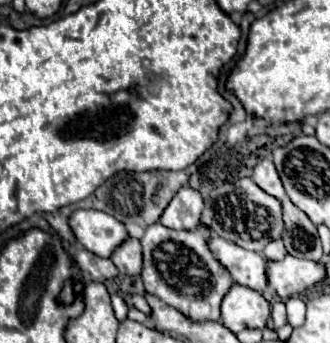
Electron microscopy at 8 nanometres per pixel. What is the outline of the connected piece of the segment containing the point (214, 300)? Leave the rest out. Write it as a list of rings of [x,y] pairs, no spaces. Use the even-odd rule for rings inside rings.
[[[160,223],[150,225],[140,239],[142,243],[142,255],[144,255],[144,267],[142,267],[142,281],[144,289],[150,295],[156,295],[166,305],[178,309],[186,317],[192,315],[196,303],[200,303],[200,313],[204,317],[192,317],[196,321],[220,321],[220,303],[230,285],[234,283],[230,273],[212,257],[210,249],[206,247],[206,241],[210,237],[210,231],[202,225],[198,225],[194,231],[176,231],[168,229]]]

